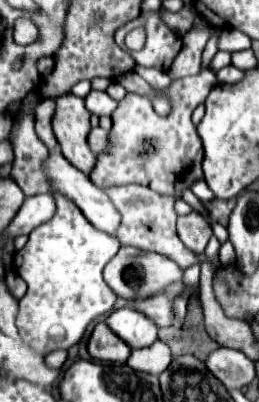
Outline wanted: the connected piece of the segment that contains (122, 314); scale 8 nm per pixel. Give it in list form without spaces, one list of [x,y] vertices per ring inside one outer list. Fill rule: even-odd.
[[[132,307],[112,311],[106,319],[106,325],[132,349],[150,347],[158,339],[158,327]]]

